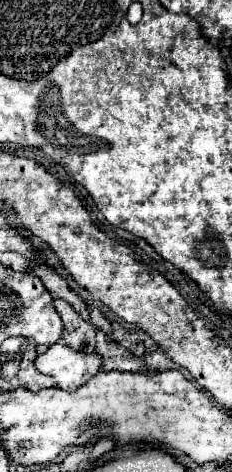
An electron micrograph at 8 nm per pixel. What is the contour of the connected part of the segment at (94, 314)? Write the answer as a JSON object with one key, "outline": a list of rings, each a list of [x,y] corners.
{"outline":[[[89,307],[89,311],[91,311],[91,323],[93,323],[95,327],[103,329],[103,331],[105,331],[105,335],[109,337],[109,341],[111,341],[111,323],[109,323],[109,321],[103,317],[103,313],[101,313],[99,309]]]}

